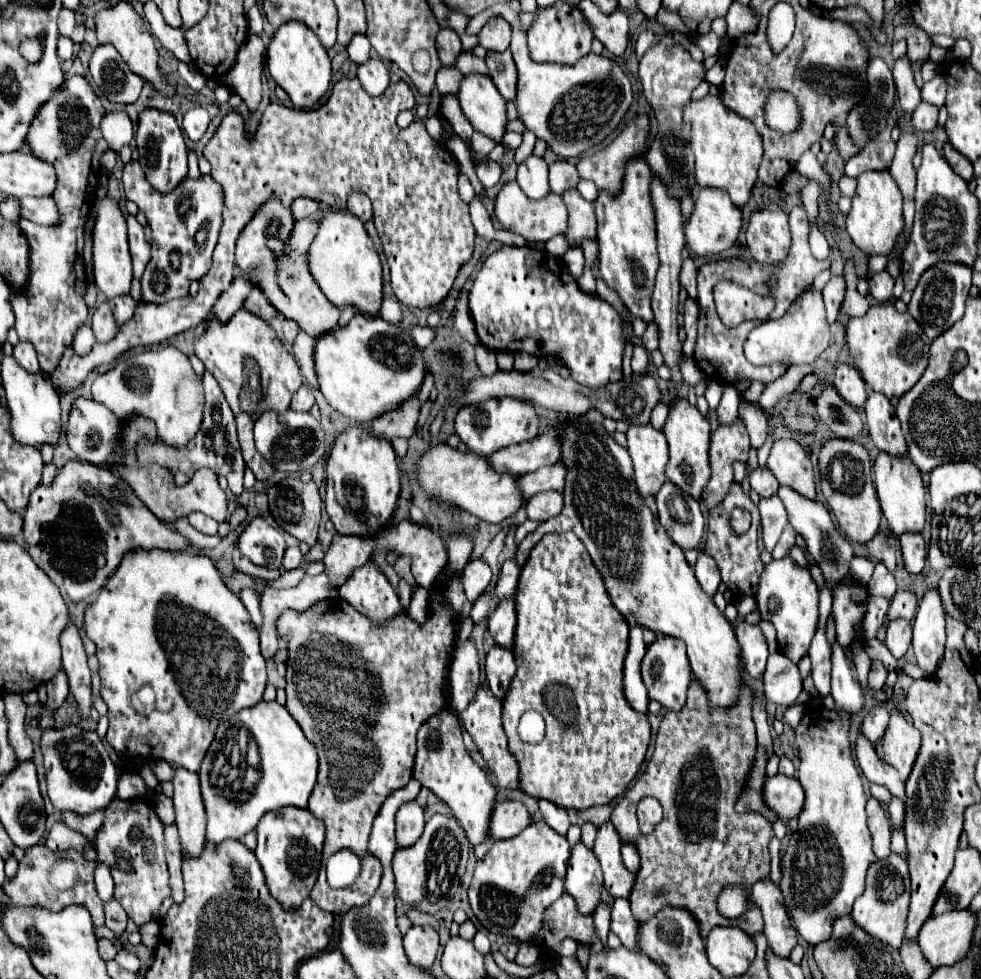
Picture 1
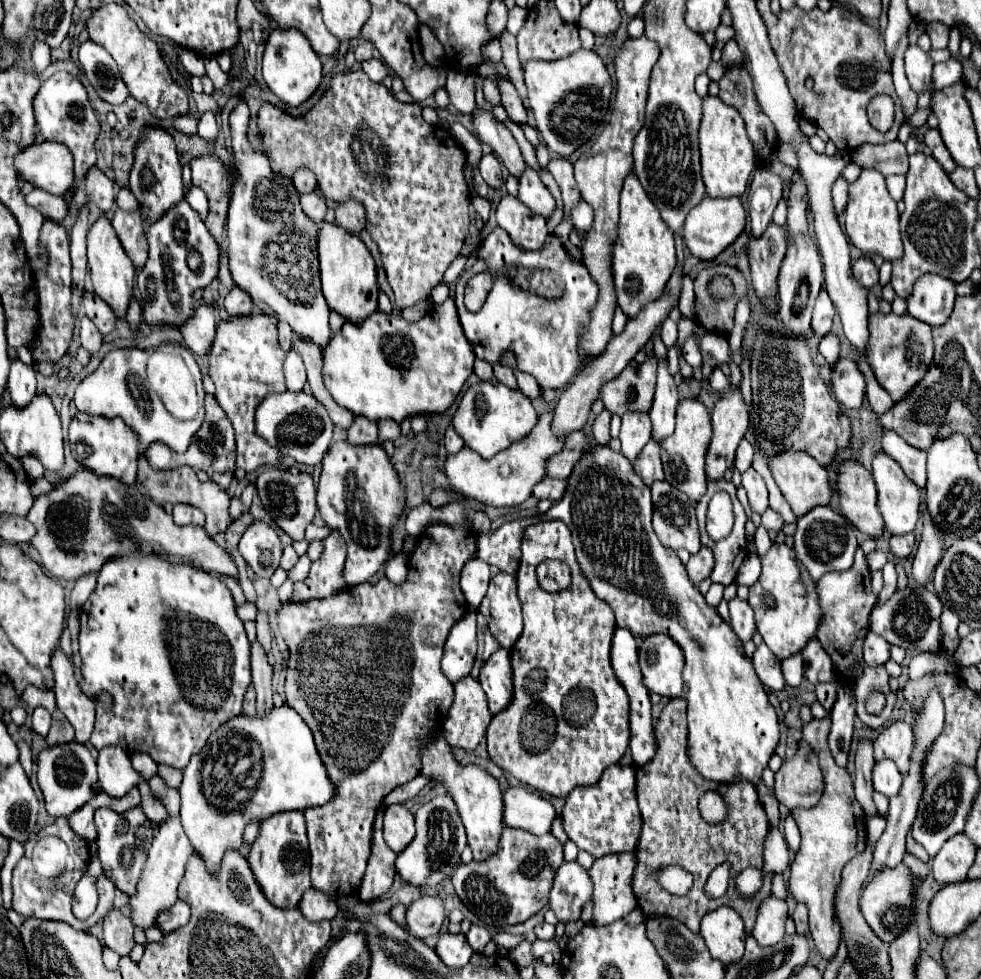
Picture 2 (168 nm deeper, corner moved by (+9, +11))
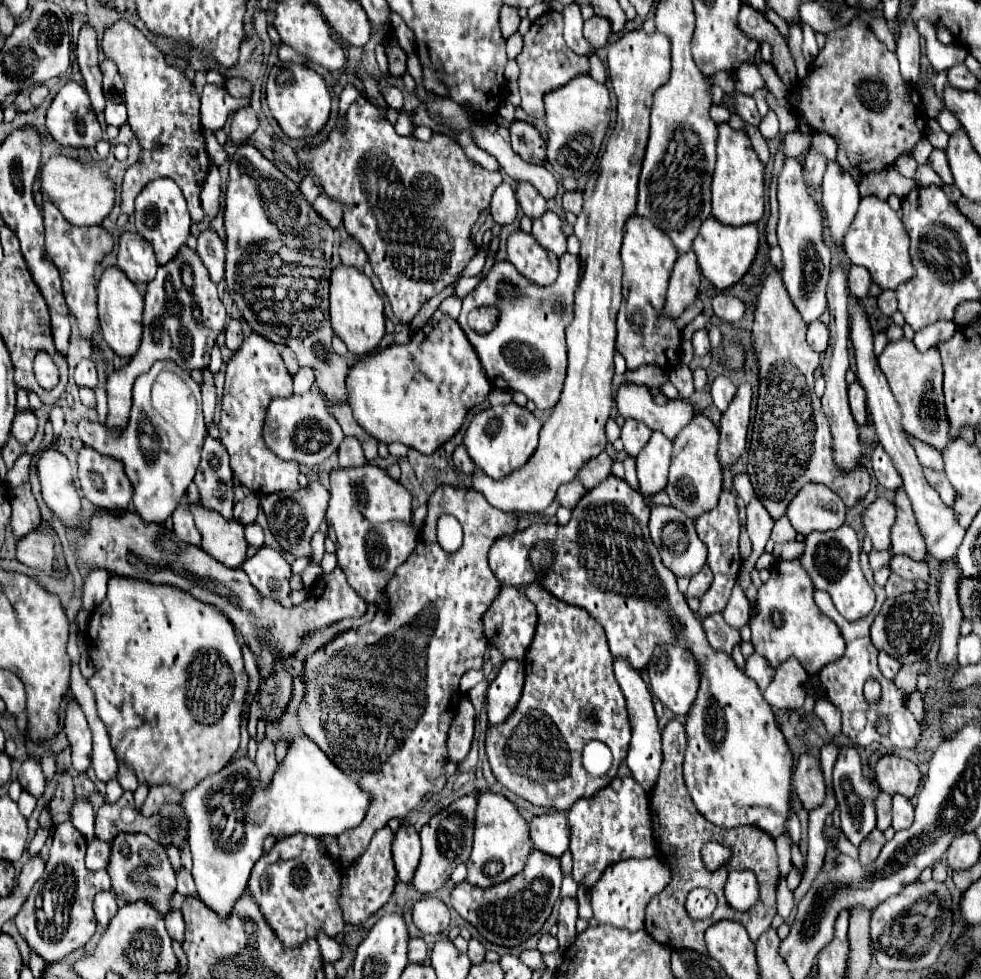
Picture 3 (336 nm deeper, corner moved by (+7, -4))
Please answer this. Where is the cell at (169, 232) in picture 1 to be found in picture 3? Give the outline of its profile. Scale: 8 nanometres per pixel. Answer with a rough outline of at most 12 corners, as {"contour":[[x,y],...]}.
{"contour":[[198,253],[158,267],[144,343],[106,381],[110,431],[160,359],[204,371],[226,309]]}

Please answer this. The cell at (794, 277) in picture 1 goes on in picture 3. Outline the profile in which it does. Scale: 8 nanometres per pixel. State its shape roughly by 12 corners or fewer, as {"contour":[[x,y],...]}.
{"contour":[[812,149],[806,157],[804,179],[818,191],[826,157]]}

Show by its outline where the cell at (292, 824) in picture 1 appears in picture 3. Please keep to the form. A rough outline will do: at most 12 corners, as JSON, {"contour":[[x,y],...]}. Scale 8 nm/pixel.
{"contour":[[320,837],[278,839],[248,893],[284,949],[342,933]]}

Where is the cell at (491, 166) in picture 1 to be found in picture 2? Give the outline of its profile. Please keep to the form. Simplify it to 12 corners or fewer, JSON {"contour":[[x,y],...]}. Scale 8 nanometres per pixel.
{"contour":[[482,156],[480,174],[486,184],[498,188],[502,184],[500,162]]}

